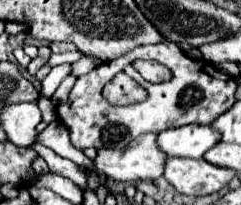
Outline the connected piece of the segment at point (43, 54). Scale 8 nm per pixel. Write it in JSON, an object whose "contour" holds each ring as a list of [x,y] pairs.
{"contour":[[[38,46],[38,56],[28,64],[28,72],[30,74],[36,74],[46,62],[48,62],[48,58],[50,58],[50,48],[48,46]]]}

